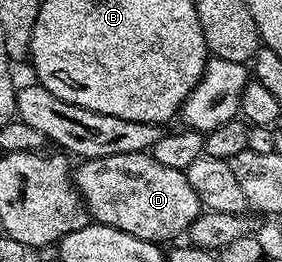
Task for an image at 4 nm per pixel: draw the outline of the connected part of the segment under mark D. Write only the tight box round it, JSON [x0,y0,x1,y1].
[72,153,204,245]

